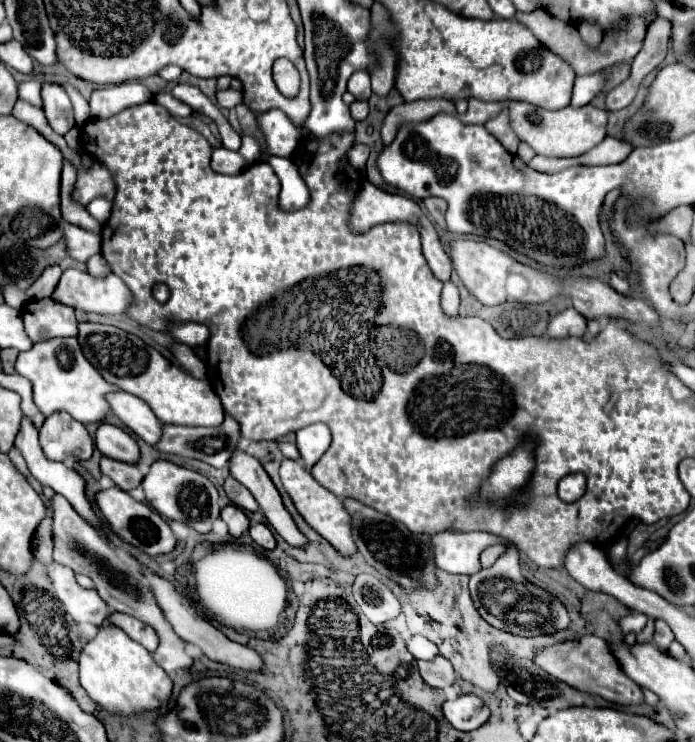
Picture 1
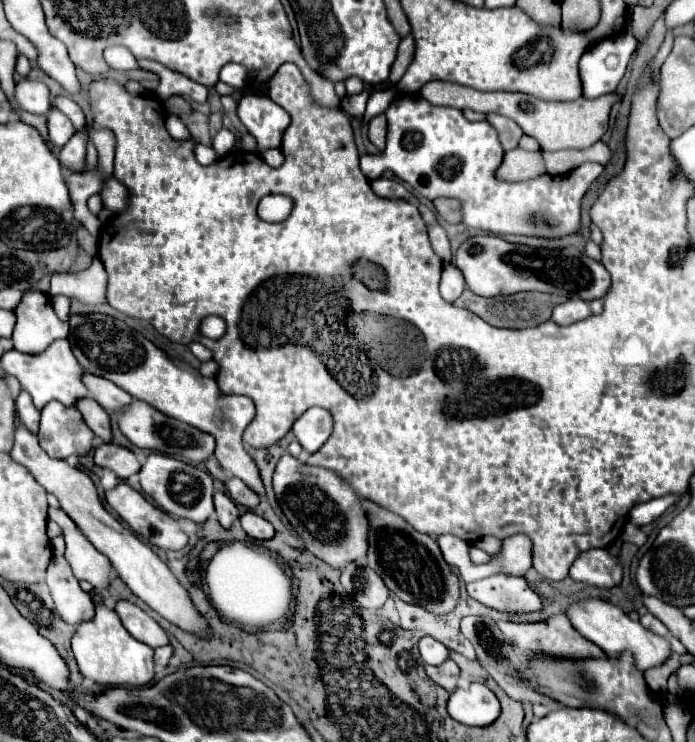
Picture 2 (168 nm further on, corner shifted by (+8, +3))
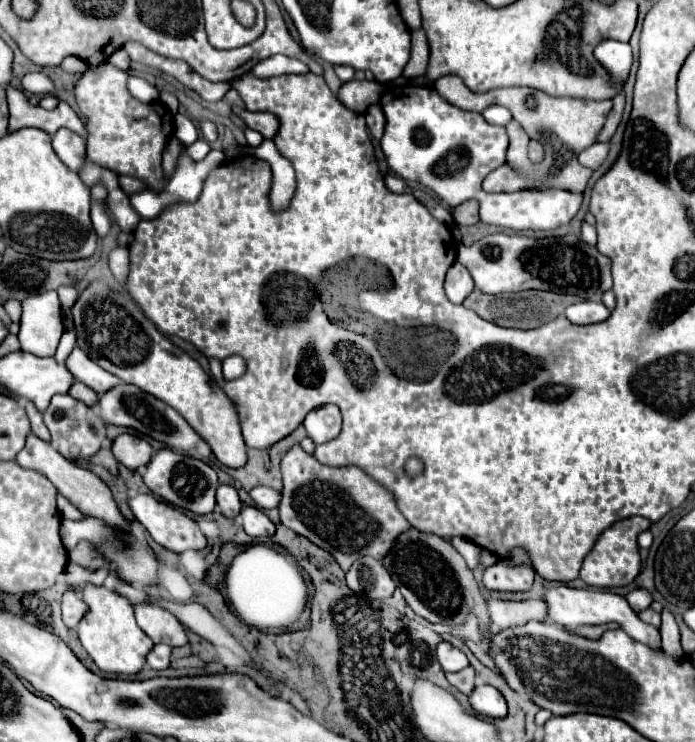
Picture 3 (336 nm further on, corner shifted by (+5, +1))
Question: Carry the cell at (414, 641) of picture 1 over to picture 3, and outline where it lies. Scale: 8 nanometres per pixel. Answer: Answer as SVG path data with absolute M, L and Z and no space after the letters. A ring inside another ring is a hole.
M441 641L437 645L435 653L437 653L437 659L439 659L443 671L459 671L459 669L463 669L463 667L469 665L465 653L461 653L457 647L453 647L447 641Z

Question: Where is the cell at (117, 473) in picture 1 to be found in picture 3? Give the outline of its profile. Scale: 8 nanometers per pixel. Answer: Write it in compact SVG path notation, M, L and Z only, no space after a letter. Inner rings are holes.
M123 433L113 441L111 453L121 465L125 465L131 471L137 471L149 463L153 449L145 439L131 433Z

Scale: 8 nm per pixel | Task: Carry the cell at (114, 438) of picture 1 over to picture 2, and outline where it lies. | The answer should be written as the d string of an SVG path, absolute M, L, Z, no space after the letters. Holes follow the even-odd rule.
M80 399L76 401L78 411L84 415L84 421L88 423L88 427L102 437L104 441L112 441L112 433L110 433L110 419L108 413L94 401L94 399Z

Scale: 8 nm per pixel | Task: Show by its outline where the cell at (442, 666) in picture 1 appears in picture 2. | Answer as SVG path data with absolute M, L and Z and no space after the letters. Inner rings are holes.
M448 659L446 663L442 663L438 667L426 665L426 673L428 673L428 677L432 681L442 685L450 693L456 689L456 683L458 683L458 677L460 677L460 669L458 669L458 665L452 659Z

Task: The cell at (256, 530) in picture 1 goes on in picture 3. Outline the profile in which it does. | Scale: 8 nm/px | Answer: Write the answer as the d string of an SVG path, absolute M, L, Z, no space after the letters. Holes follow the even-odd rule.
M245 507L241 511L241 519L243 519L245 533L251 535L251 537L271 537L271 535L275 535L275 525L257 507Z

